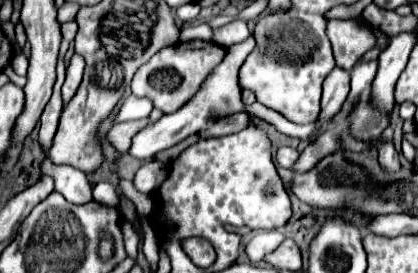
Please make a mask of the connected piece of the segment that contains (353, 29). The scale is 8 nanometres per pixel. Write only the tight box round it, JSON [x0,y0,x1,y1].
[326,20,377,70]

